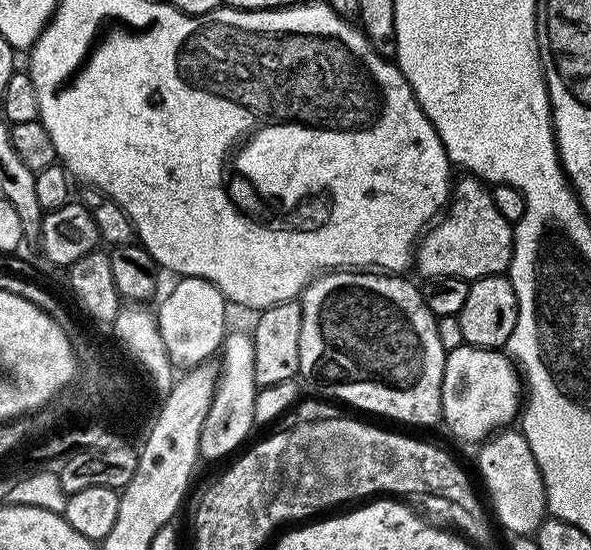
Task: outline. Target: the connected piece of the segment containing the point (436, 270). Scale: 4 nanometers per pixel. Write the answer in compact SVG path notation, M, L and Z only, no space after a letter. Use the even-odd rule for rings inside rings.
M472 174L462 177L458 184L456 181L452 185L451 199L447 205L449 216L442 215L420 237L415 252L415 268L417 264L425 278L458 276L461 280L472 282L484 276L508 273L509 264L513 261L514 225L499 214L486 181L478 180Z

